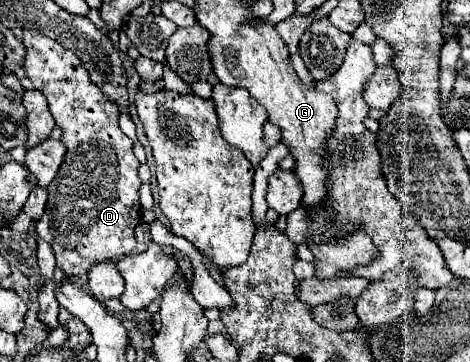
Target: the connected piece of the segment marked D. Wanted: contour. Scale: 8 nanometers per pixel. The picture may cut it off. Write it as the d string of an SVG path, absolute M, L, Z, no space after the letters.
M35 29L24 30L22 43L26 47L26 57L22 69L36 89L40 89L50 105L50 113L56 125L62 129L62 141L66 145L64 161L58 169L58 175L48 185L48 205L44 215L36 221L36 233L48 241L56 253L56 265L64 269L70 277L84 275L90 267L102 261L118 261L120 257L132 253L136 247L134 229L140 225L140 177L138 177L138 159L132 153L132 141L118 127L118 107L102 93L96 91L88 71L82 67L80 59L57 41L38 33Z

